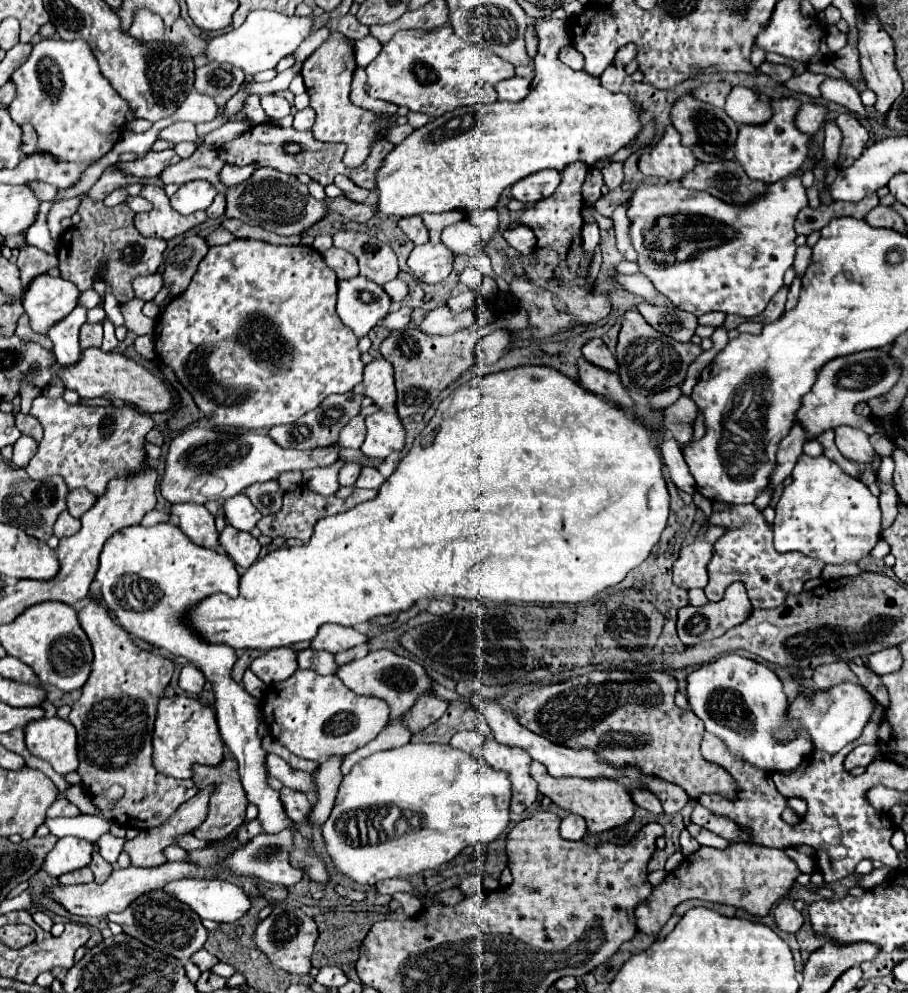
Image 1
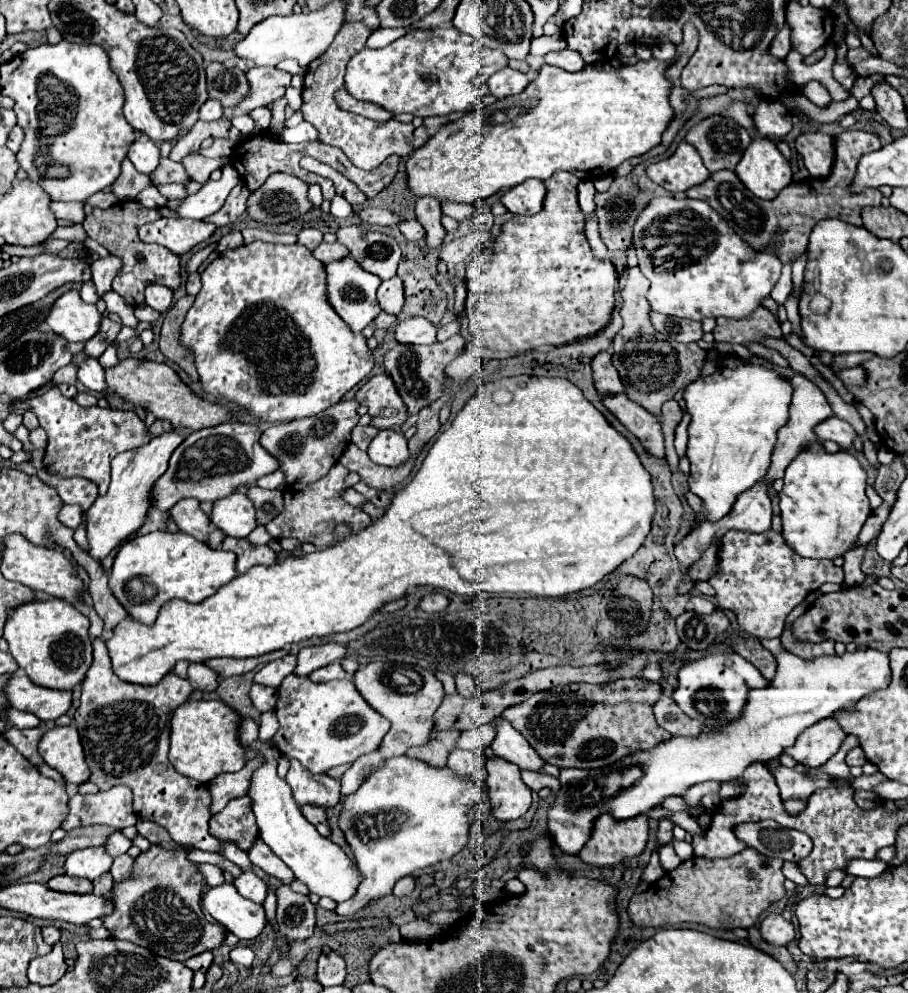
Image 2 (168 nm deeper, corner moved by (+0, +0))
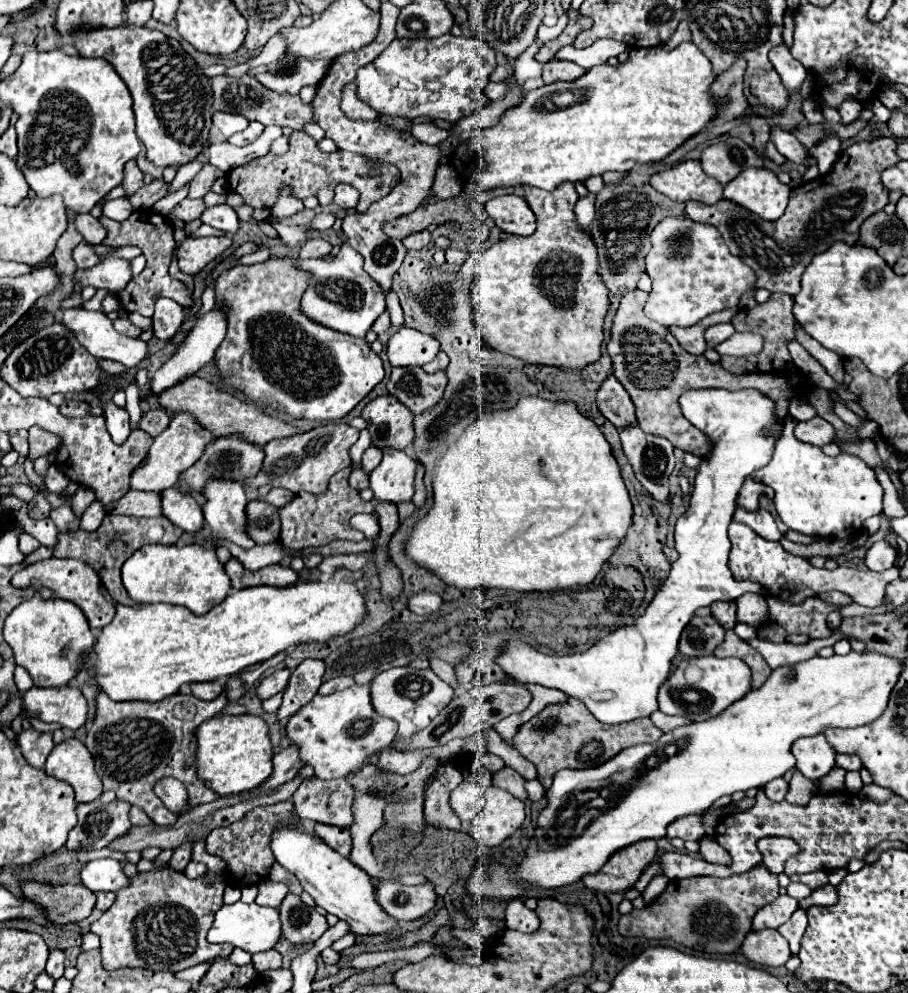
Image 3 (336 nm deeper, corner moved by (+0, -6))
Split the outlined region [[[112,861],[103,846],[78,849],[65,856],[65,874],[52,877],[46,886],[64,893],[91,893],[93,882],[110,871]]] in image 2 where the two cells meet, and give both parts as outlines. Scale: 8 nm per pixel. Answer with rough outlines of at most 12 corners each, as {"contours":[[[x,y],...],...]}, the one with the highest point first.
{"contours":[[[103,846],[65,856],[65,874],[94,882],[110,871]],[[63,874],[46,886],[64,893],[91,893],[93,882]]]}

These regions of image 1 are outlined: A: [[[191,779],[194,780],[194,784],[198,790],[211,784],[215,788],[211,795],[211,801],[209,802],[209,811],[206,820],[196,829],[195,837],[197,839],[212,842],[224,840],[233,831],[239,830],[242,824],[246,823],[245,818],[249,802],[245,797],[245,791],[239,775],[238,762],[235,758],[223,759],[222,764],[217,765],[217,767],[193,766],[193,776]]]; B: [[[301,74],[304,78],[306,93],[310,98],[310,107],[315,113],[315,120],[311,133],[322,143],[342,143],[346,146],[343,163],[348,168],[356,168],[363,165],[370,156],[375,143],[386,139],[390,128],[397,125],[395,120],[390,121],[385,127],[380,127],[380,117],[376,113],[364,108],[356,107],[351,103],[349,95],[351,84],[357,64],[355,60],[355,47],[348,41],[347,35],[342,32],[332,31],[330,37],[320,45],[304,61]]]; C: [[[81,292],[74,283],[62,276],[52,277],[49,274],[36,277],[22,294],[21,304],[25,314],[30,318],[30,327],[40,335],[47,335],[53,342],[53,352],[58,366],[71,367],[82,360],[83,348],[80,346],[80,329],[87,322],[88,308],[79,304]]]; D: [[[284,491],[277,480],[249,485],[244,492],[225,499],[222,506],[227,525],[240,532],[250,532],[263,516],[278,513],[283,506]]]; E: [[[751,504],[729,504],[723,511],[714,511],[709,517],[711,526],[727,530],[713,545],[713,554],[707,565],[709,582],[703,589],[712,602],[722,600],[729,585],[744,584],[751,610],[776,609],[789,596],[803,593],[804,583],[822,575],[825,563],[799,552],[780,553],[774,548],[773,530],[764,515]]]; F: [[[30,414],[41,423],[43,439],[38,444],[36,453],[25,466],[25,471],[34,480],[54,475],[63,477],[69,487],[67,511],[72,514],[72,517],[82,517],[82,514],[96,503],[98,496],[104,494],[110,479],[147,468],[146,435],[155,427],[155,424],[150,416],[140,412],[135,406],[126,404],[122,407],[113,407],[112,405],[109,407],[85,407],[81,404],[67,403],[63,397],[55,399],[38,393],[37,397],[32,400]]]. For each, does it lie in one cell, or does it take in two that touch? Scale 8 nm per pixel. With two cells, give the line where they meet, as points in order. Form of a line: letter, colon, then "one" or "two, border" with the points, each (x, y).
A: one
B: one
C: two, border (79, 304), (55, 324), (47, 334)
D: two, border (244, 492), (252, 504), (262, 516)
E: one
F: two, border (69, 490), (83, 486), (96, 498)

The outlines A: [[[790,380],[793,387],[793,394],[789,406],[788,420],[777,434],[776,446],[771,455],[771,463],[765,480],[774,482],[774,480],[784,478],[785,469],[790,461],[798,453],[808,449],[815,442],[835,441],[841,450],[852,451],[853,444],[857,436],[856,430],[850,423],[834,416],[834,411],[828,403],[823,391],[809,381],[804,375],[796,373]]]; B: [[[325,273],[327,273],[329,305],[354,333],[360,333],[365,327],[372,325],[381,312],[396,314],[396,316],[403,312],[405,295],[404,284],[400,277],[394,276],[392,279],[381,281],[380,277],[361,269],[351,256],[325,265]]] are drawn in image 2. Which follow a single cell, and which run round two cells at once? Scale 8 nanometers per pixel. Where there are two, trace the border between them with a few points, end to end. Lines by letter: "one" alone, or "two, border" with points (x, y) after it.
A: two, border (833, 416), (825, 418), (814, 428), (819, 441)
B: two, border (382, 281), (376, 291), (376, 297), (382, 311)

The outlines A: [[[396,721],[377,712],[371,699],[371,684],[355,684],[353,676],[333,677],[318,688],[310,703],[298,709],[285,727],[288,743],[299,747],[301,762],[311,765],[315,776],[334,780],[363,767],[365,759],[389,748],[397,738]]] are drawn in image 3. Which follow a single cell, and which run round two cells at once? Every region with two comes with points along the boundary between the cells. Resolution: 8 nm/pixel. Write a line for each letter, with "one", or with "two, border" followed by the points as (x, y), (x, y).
A: two, border (355, 684), (330, 694), (318, 694)

